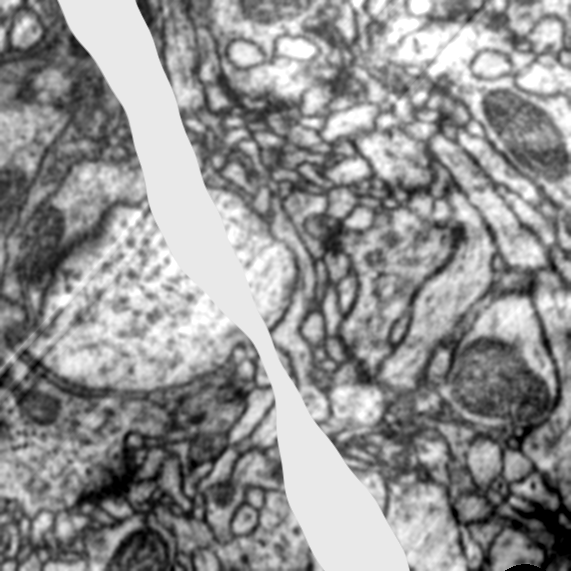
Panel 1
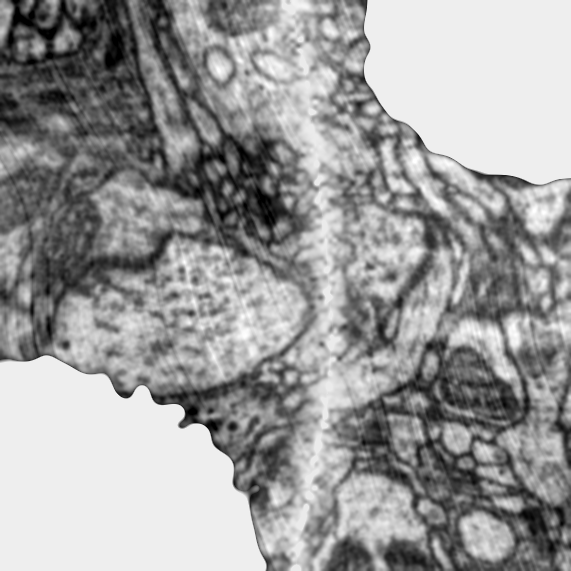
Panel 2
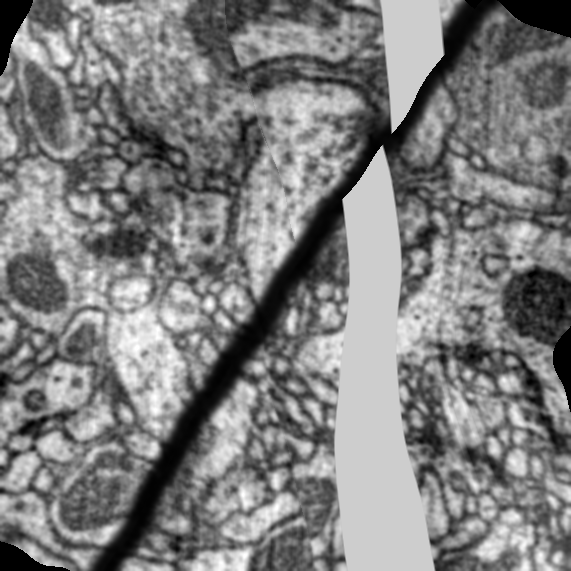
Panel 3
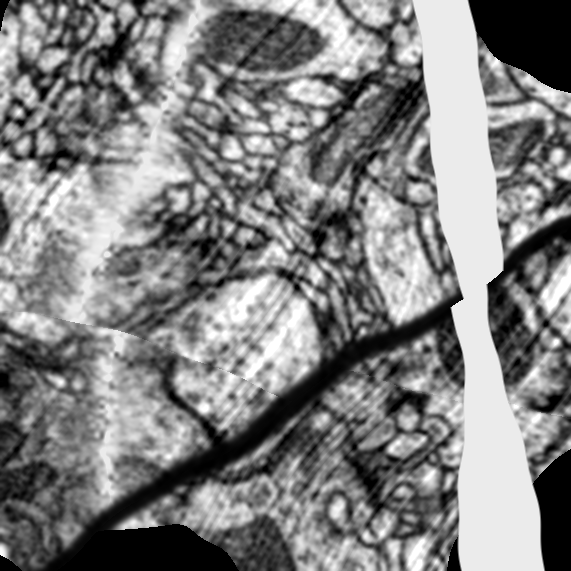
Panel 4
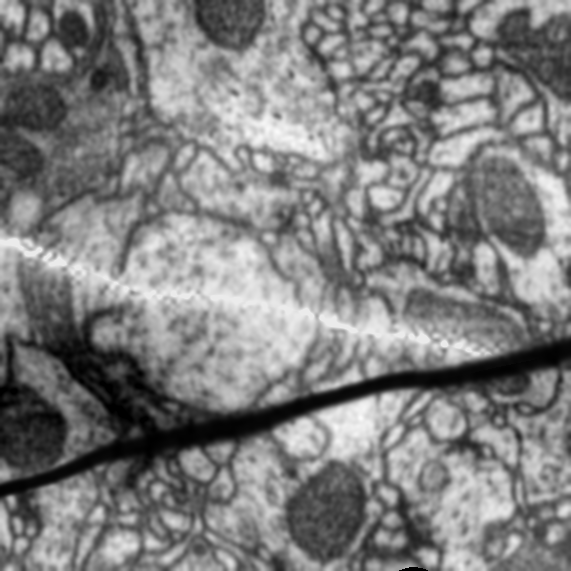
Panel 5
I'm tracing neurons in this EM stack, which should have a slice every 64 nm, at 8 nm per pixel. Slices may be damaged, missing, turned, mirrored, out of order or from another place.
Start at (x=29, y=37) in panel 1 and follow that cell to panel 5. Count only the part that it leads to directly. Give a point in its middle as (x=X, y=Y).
(x=53, y=59)

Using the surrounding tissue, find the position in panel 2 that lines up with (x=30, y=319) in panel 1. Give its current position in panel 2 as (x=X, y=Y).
(x=38, y=317)

